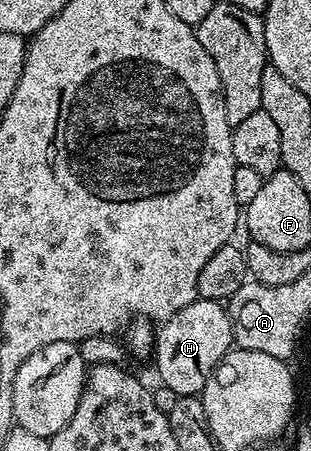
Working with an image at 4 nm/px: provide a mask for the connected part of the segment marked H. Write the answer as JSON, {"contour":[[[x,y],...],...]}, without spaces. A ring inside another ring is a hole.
{"contour":[[[196,299],[188,306],[184,306],[184,310],[172,314],[172,318],[161,321],[154,337],[152,357],[154,356],[154,364],[158,367],[158,376],[168,391],[174,392],[175,397],[197,396],[204,390],[212,370],[226,357],[233,344],[234,335],[229,311],[219,301]]]}

